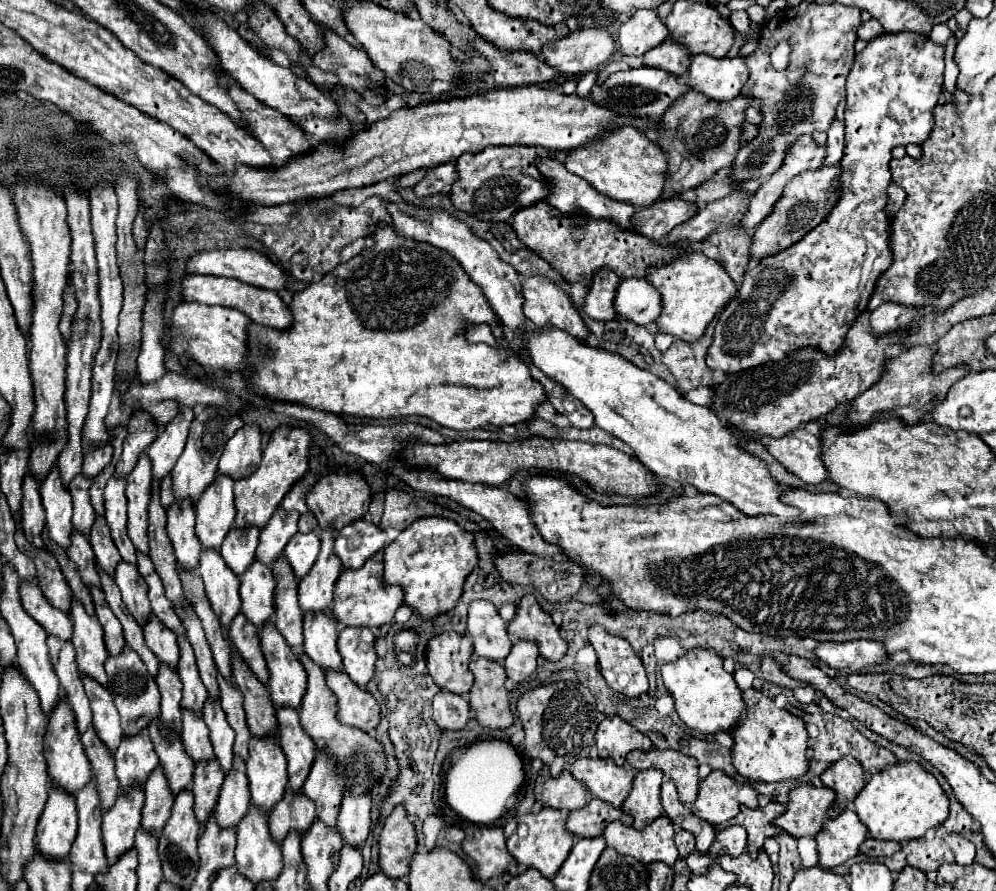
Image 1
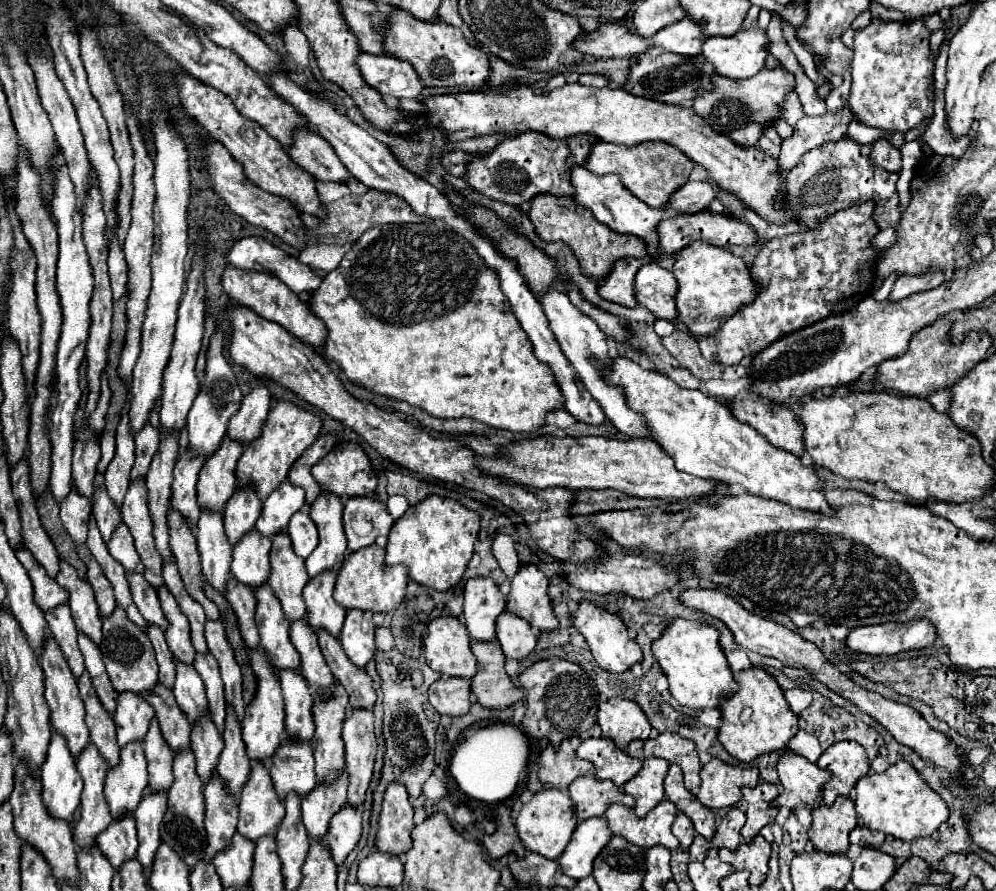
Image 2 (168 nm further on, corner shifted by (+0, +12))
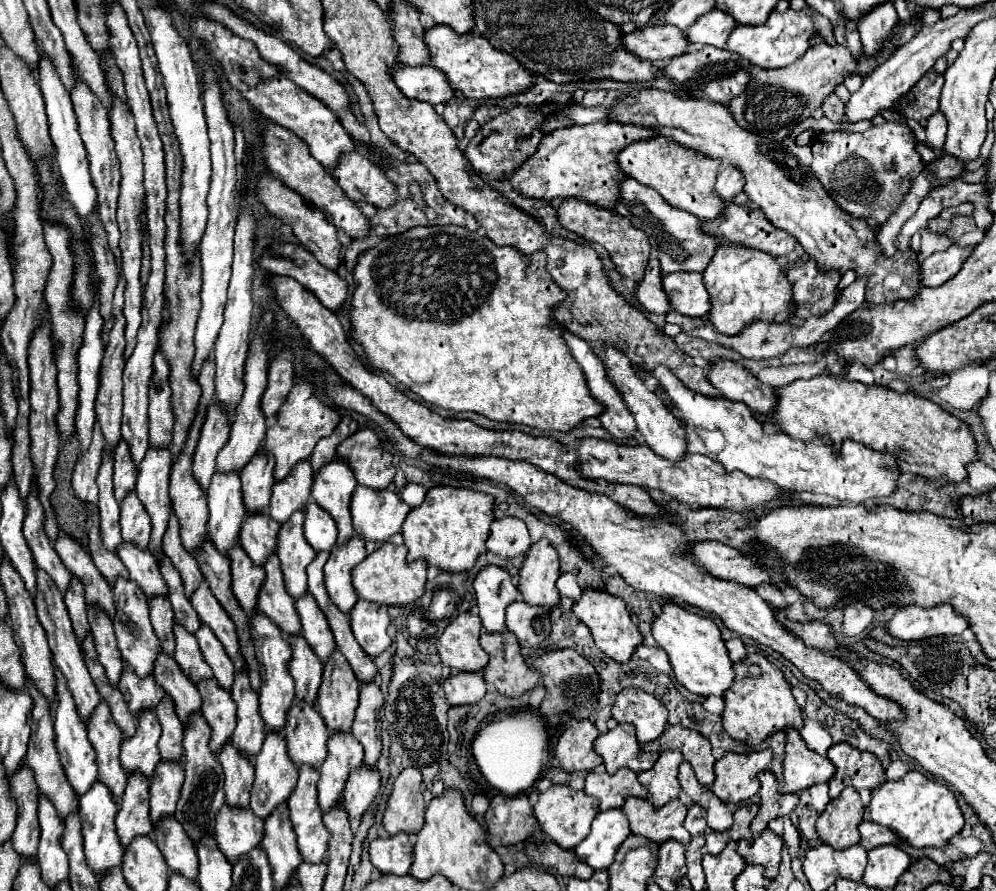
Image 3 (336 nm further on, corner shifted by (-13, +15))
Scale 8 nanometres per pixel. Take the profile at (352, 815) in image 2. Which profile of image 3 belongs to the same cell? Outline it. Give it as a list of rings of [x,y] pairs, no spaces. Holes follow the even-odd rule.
[[[359,765],[359,769],[353,769],[345,781],[343,789],[343,805],[349,813],[349,819],[353,825],[357,825],[363,817],[363,813],[373,803],[377,791],[379,791],[379,771],[367,769],[367,765]]]

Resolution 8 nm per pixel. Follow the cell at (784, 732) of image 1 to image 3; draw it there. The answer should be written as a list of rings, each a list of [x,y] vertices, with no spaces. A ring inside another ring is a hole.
[[[751,653],[741,663],[733,663],[733,669],[735,669],[735,681],[731,689],[727,689],[727,693],[723,695],[725,711],[721,715],[723,729],[733,739],[743,741],[749,747],[757,747],[763,739],[767,739],[775,731],[783,731],[787,725],[797,731],[803,727],[801,709],[791,695],[789,683],[785,681],[783,673],[775,665],[771,665],[763,655]],[[751,665],[757,665],[761,669],[759,677],[749,675]]]

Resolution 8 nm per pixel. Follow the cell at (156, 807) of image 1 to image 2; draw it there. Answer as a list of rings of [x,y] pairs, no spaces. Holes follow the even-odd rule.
[[[152,720],[150,730],[146,734],[144,740],[144,752],[146,752],[146,760],[148,760],[148,776],[150,776],[150,784],[148,790],[150,792],[168,792],[170,784],[172,784],[172,760],[174,760],[174,752],[170,750],[170,746],[162,740],[160,728],[156,724],[156,720]]]

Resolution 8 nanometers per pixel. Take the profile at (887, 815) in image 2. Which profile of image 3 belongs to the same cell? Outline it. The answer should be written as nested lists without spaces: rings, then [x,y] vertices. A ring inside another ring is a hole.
[[[909,771],[899,781],[887,781],[875,787],[871,795],[871,821],[885,825],[891,831],[897,831],[897,835],[901,835],[901,839],[905,839],[913,847],[945,847],[949,839],[961,833],[965,825],[953,791],[943,783],[927,779],[919,771]]]

